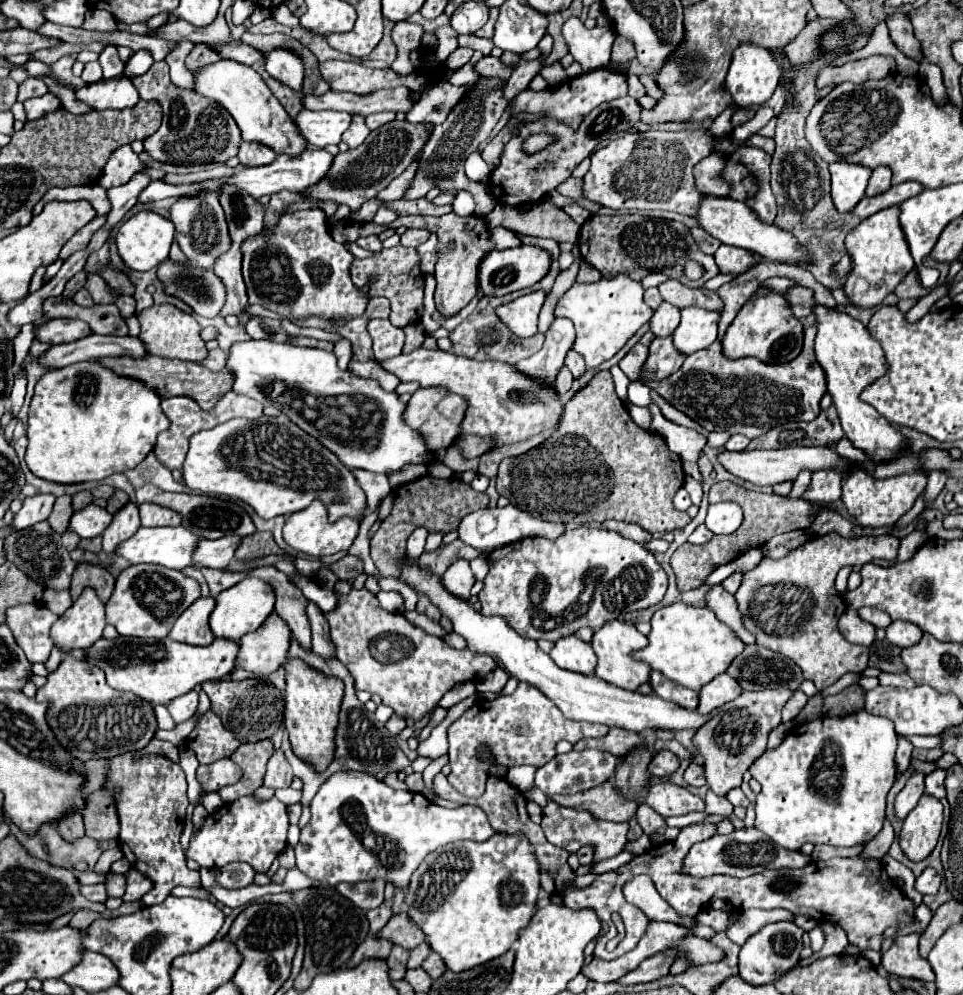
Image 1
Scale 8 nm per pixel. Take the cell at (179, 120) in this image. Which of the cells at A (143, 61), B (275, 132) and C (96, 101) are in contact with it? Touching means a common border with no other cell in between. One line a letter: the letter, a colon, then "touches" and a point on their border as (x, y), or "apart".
A: touches (144, 73)
B: touches (224, 108)
C: touches (135, 87)

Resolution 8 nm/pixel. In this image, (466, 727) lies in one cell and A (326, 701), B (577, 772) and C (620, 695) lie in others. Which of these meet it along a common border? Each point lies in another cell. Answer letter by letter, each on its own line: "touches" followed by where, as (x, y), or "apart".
A: apart
B: touches (548, 761)
C: touches (560, 709)

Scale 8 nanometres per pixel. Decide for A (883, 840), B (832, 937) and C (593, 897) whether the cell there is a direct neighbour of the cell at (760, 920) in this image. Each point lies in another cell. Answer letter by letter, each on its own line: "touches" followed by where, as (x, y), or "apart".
A: apart
B: apart
C: touches (770, 909)

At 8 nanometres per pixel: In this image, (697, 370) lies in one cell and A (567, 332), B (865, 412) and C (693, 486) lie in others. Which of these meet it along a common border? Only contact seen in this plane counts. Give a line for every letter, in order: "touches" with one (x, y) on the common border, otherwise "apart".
A: apart
B: touches (816, 359)
C: apart

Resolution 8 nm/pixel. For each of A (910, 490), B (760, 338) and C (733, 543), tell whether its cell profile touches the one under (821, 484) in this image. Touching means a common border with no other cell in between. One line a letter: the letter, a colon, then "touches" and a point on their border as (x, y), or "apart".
A: touches (841, 488)
B: apart
C: touches (806, 500)

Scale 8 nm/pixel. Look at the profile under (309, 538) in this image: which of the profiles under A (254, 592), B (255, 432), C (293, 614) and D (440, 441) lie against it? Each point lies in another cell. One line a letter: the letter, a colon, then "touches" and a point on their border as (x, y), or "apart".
A: apart
B: touches (326, 512)
C: apart
D: apart

